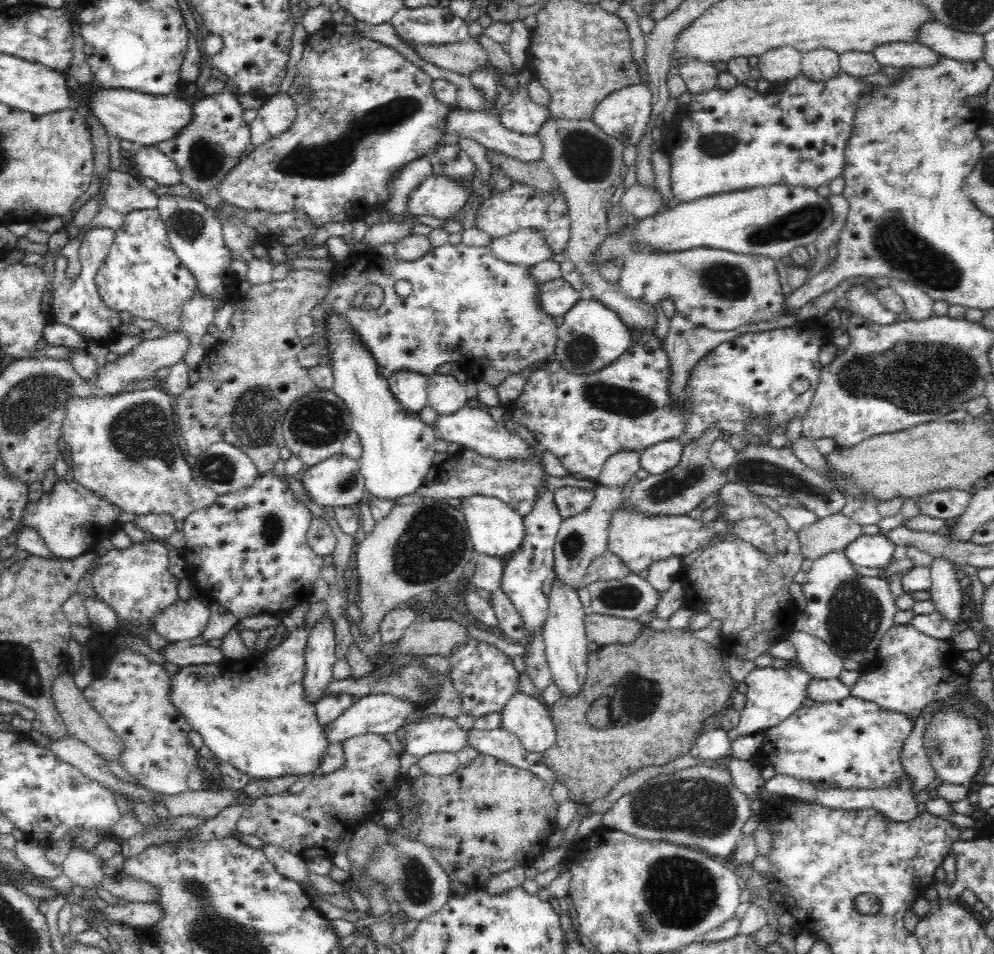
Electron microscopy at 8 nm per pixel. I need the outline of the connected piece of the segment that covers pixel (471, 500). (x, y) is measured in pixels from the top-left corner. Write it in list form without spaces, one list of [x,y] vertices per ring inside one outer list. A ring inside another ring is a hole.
[[[472,494],[472,496],[460,498],[460,505],[457,508],[460,508],[464,515],[464,523],[466,523],[470,540],[473,542],[476,552],[502,557],[510,556],[520,548],[524,536],[523,516],[512,510],[512,507],[505,502],[483,494]]]

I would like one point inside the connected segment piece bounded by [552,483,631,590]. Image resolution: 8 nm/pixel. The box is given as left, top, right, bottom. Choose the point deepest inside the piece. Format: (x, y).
(581, 538)

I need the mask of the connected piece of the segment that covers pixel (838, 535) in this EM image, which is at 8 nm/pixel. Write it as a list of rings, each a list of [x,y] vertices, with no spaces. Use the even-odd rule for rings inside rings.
[[[841,512],[817,519],[796,532],[804,560],[812,562],[832,551],[842,552],[860,535],[861,526]]]

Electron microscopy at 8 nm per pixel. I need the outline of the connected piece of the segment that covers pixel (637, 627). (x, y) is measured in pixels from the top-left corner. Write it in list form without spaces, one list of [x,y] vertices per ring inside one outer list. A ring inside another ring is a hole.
[[[587,611],[583,619],[587,641],[599,647],[610,644],[628,645],[632,643],[646,625],[635,619],[616,618]]]

